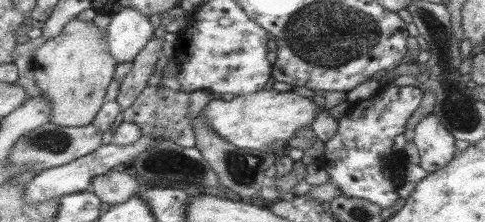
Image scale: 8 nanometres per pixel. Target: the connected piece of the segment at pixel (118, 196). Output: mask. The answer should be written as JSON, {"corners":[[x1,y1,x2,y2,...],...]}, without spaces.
{"corners":[[109,170,105,174,93,177,89,191,99,199,101,203,109,206,121,204,133,195,137,195,139,186,133,175,125,171]]}

